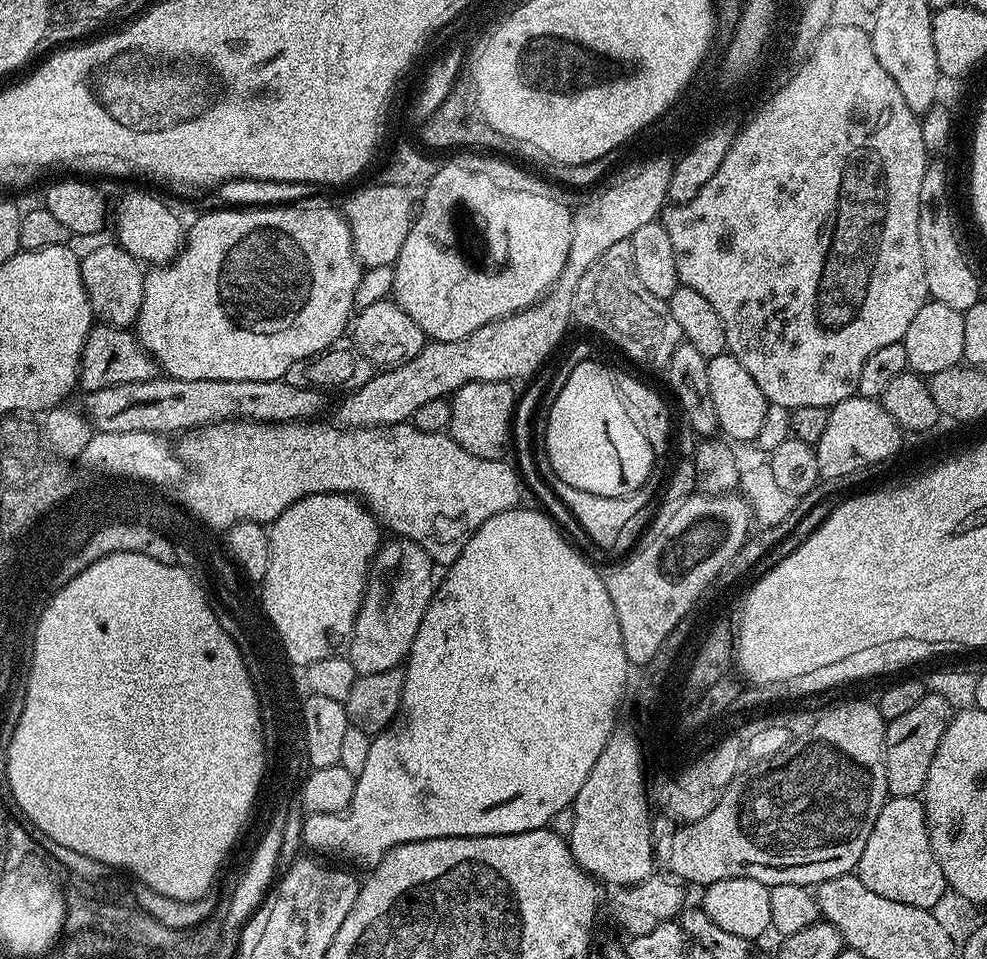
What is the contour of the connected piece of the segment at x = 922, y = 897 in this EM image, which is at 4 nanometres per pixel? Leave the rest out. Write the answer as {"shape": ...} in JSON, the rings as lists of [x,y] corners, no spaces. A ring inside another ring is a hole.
{"shape":[[[892,796],[884,801],[882,810],[878,814],[878,822],[874,822],[874,830],[870,830],[870,838],[866,838],[862,858],[856,863],[855,875],[860,877],[862,886],[874,890],[874,894],[882,894],[882,898],[894,898],[894,902],[906,902],[929,910],[937,907],[935,904],[943,898],[944,892],[949,891],[949,887],[942,874],[942,866],[938,866],[938,858],[934,858],[924,806],[917,797]]]}

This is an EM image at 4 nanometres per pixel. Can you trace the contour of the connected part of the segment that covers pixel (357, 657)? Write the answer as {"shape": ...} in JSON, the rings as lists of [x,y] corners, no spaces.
{"shape":[[[392,538],[389,544],[388,541],[381,543],[374,568],[356,615],[356,625],[346,644],[346,655],[361,676],[382,674],[401,667],[407,661],[414,634],[418,634],[418,626],[422,626],[422,618],[434,591],[432,560],[422,546],[413,544],[411,540]]]}

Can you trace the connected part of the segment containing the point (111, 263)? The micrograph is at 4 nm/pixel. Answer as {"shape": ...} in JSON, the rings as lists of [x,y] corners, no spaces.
{"shape":[[[119,243],[100,244],[80,256],[80,269],[90,298],[93,317],[111,328],[131,329],[142,310],[144,273],[141,261],[135,260]]]}

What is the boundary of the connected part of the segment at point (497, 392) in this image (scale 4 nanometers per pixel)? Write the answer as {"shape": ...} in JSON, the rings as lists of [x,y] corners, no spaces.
{"shape":[[[474,381],[452,393],[450,403],[450,426],[448,432],[452,440],[470,450],[478,458],[503,460],[508,448],[508,435],[512,432],[512,411],[516,408],[513,385],[502,381]]]}

